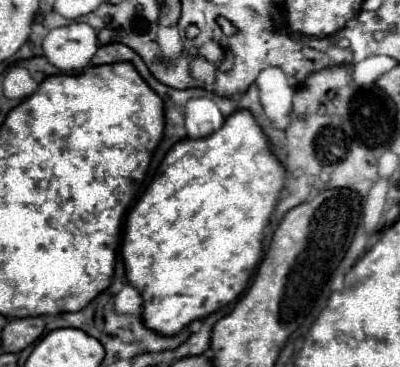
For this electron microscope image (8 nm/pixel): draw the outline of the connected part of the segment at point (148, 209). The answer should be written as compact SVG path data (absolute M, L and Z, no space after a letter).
M236 111L214 135L184 139L166 153L158 177L130 211L122 239L126 279L142 295L142 323L150 331L162 337L178 335L192 321L204 319L238 299L260 263L264 227L284 183L286 171L268 151L268 139L250 111Z

